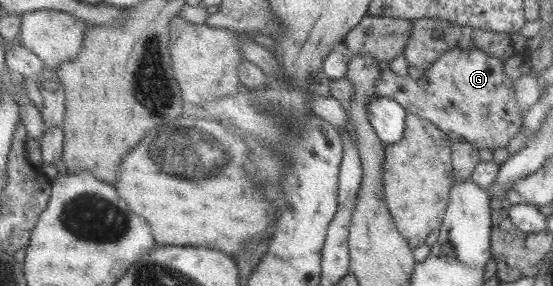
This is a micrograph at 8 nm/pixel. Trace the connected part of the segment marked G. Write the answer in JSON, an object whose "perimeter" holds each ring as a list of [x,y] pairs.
{"perimeter":[[[453,47],[440,54],[426,69],[420,79],[394,73],[384,67],[379,71],[374,87],[375,97],[389,97],[399,103],[406,113],[425,119],[444,132],[451,142],[465,141],[478,149],[500,149],[508,147],[508,141],[516,137],[521,128],[521,111],[514,93],[513,81],[506,77],[501,67],[503,62],[490,57],[483,50]]]}

